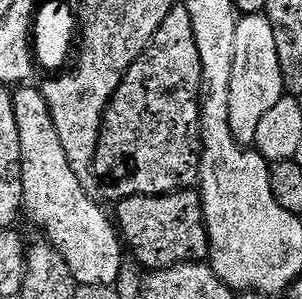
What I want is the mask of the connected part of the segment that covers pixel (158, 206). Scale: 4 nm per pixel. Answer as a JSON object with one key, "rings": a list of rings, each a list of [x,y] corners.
{"rings":[[[196,190],[168,192],[164,196],[131,196],[115,205],[114,220],[123,243],[136,255],[135,263],[145,269],[171,269],[184,266],[187,260],[204,260],[208,254],[208,228],[204,224],[204,208],[200,205],[200,193]]]}

